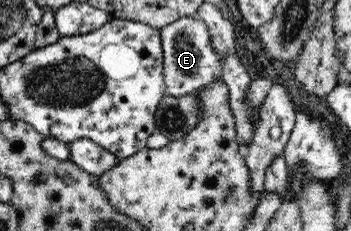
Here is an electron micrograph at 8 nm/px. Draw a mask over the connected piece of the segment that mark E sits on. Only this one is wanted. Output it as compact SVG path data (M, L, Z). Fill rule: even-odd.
M182 16L162 27L160 39L164 51L163 76L168 95L180 98L223 78L224 53L213 46L210 30L198 16Z

